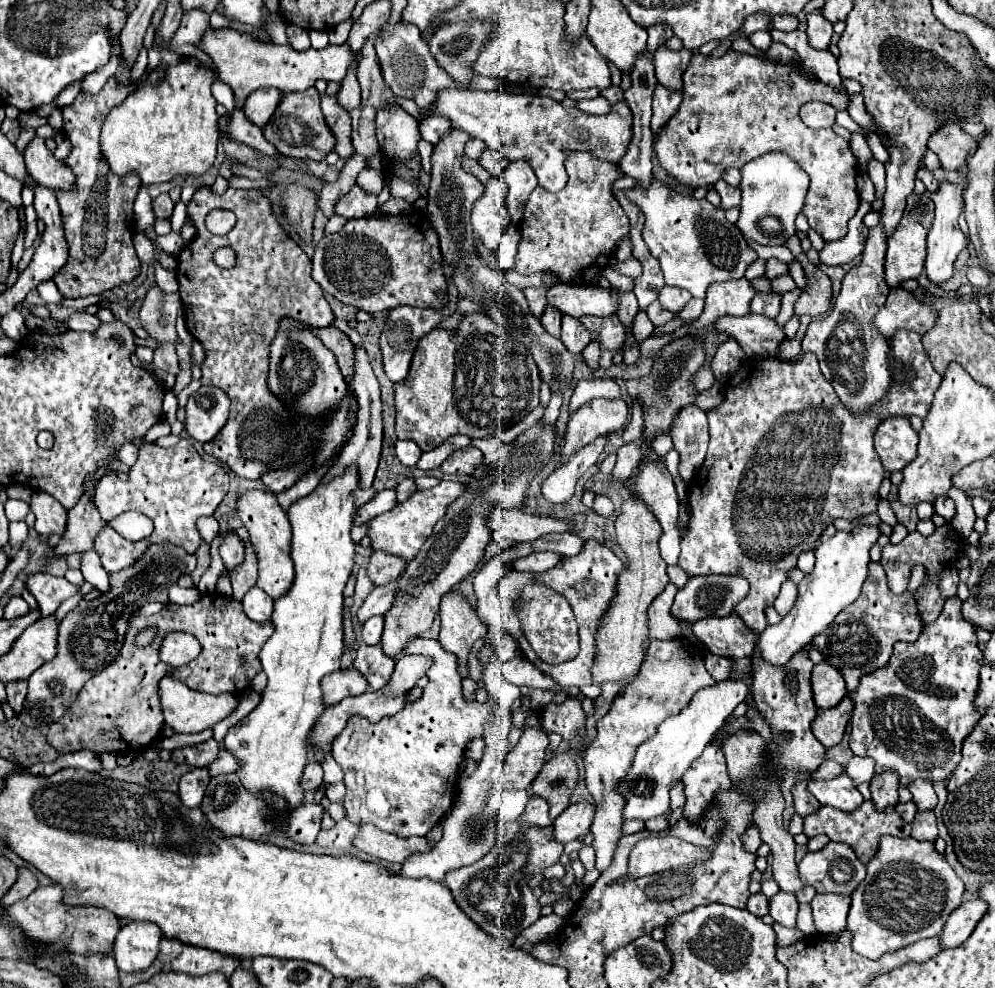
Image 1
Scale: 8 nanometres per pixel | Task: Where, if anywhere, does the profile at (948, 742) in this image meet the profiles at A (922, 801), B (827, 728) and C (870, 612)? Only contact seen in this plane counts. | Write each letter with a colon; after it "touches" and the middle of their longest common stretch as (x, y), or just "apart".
A: touches (919, 777)
B: touches (851, 706)
C: touches (888, 659)

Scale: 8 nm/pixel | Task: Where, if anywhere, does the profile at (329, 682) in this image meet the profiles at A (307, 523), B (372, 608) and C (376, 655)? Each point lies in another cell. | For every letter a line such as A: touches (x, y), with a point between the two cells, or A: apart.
A: touches (322, 689)
B: apart
C: touches (363, 676)

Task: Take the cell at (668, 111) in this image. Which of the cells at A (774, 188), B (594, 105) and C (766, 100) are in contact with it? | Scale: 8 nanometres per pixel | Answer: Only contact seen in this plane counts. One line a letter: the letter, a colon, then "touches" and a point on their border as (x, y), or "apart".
A: apart
B: apart
C: touches (673, 114)

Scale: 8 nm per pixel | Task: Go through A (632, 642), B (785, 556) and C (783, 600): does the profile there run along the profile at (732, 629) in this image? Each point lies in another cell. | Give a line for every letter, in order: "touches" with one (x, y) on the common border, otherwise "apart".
A: apart
B: touches (745, 624)
C: apart

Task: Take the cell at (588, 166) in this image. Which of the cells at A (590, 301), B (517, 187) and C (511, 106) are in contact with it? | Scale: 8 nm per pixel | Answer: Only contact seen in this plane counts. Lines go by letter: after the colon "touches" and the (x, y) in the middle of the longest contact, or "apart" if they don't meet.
A: touches (576, 284)
B: touches (526, 203)
C: touches (566, 169)

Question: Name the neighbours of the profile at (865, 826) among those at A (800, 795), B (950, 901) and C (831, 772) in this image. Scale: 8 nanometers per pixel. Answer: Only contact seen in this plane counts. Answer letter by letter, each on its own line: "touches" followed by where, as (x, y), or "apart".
A: touches (812, 812)
B: touches (880, 837)
C: apart

